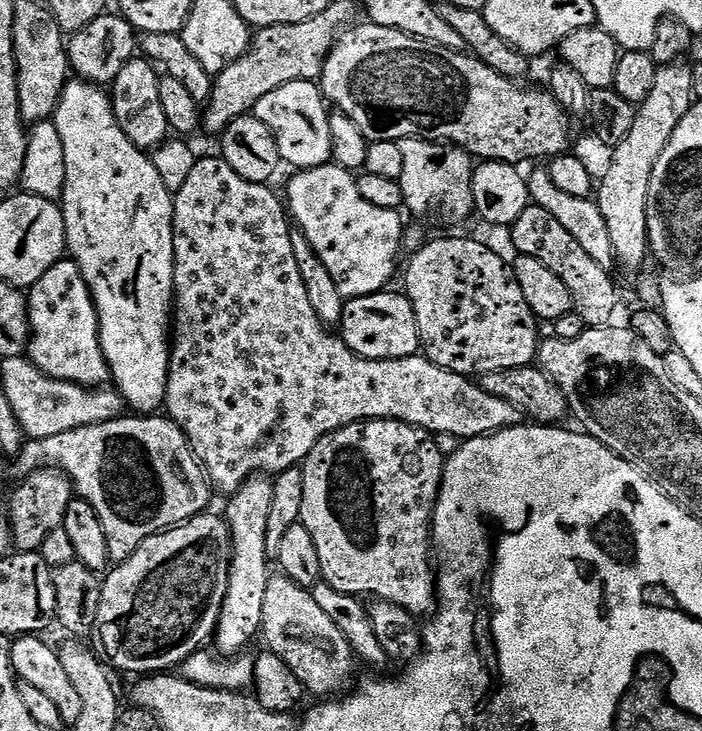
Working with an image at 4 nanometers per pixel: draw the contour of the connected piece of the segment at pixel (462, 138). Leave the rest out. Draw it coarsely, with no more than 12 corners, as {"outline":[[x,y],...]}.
{"outline":[[363,23],[318,83],[370,142],[517,166],[573,121],[467,51]]}

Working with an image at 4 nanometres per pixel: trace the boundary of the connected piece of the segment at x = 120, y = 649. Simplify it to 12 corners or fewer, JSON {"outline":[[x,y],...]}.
{"outline":[[223,515],[155,532],[103,577],[113,669],[168,674],[213,639]]}

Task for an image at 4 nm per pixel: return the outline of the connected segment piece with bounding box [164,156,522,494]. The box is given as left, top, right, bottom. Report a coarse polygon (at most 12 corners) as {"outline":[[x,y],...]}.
{"outline":[[222,158],[172,202],[166,415],[211,487],[401,420],[522,415],[314,314],[286,204]]}

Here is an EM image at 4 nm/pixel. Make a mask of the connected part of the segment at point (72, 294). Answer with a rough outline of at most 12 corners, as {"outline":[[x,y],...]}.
{"outline":[[75,260],[27,297],[26,355],[55,380],[105,387],[100,319]]}

